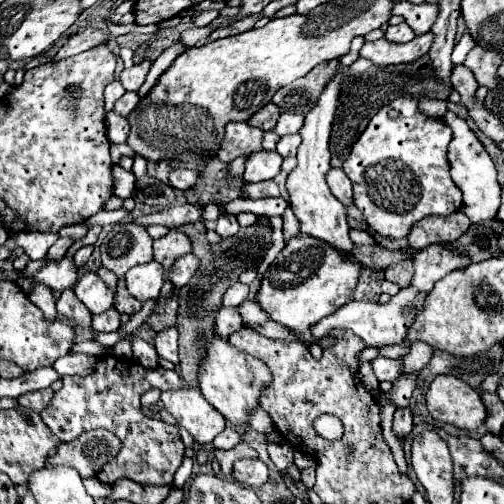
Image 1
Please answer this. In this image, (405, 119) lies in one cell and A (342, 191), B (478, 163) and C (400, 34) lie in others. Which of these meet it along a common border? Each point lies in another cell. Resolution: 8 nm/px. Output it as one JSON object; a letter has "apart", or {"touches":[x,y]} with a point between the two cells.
{"A":{"touches":[351,185]},"B":{"touches":[449,164]},"C":"apart"}

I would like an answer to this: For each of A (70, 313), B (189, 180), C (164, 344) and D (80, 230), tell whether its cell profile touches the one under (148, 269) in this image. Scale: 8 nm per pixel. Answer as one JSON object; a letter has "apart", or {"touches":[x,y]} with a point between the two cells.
{"A":"apart","B":"apart","C":"apart","D":"apart"}

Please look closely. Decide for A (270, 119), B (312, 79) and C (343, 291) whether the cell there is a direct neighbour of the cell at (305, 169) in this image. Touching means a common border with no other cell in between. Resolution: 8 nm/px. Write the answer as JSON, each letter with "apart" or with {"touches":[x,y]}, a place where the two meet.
{"A":"apart","B":{"touches":[321,91]},"C":{"touches":[327,242]}}

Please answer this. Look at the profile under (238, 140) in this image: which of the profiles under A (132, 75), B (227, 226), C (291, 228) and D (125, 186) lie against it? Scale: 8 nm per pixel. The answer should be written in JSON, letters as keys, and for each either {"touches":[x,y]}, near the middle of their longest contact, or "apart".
{"A":"apart","B":"apart","C":"apart","D":"apart"}

